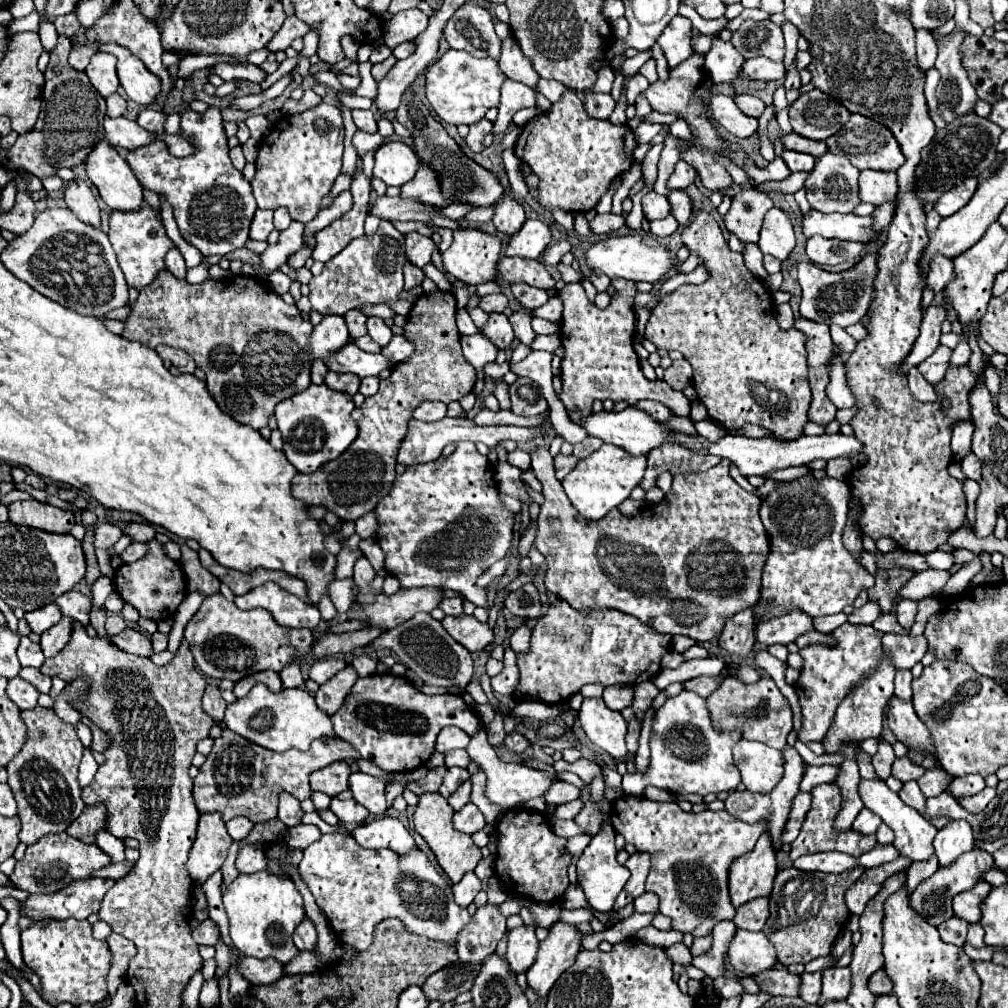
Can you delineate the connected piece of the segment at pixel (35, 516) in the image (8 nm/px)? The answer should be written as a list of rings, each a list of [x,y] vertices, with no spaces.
[[[37,500],[13,502],[9,506],[9,520],[17,526],[29,526],[53,534],[69,534],[75,524],[73,512],[49,504],[45,506],[43,502]]]

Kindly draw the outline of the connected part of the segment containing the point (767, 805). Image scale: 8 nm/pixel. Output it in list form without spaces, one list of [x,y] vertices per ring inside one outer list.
[[[785,746],[783,756],[785,756],[785,774],[783,774],[781,782],[769,794],[753,794],[749,790],[743,790],[743,792],[735,790],[735,792],[729,792],[729,796],[725,800],[725,810],[731,816],[737,816],[739,820],[745,820],[745,822],[767,820],[769,822],[769,834],[771,834],[773,846],[777,850],[781,848],[781,840],[779,840],[781,838],[781,826],[785,826],[785,818],[789,814],[789,806],[791,806],[795,794],[799,792],[799,784],[801,784],[801,776],[803,776],[803,760],[797,754],[797,750],[793,746]]]

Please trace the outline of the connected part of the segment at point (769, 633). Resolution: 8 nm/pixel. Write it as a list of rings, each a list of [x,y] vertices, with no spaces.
[[[793,610],[781,618],[761,620],[757,622],[755,642],[769,646],[769,644],[789,644],[795,642],[797,636],[813,630],[813,618],[801,614],[801,610]]]

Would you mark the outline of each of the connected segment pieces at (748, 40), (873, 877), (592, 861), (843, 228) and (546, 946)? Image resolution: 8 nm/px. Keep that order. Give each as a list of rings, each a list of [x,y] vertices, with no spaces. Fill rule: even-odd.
[[[745,20],[741,28],[733,32],[731,44],[745,58],[765,56],[769,60],[783,60],[783,54],[785,54],[783,32],[771,20],[763,20],[763,22]]]
[[[895,858],[895,860],[887,862],[885,866],[877,866],[877,868],[865,870],[865,874],[845,892],[847,908],[853,914],[861,914],[865,910],[865,904],[881,890],[885,878],[893,876],[899,870],[905,870],[909,864],[911,862],[905,862],[905,858]]]
[[[607,820],[601,826],[601,830],[591,838],[589,846],[585,848],[585,852],[577,860],[579,886],[583,888],[591,908],[597,910],[597,912],[611,912],[613,904],[615,904],[615,898],[619,896],[619,892],[623,890],[625,882],[629,880],[629,870],[617,862],[617,850],[615,850],[613,838],[615,838],[615,830],[613,830],[611,822]]]
[[[811,210],[803,218],[803,234],[807,238],[819,234],[823,238],[839,238],[851,242],[871,244],[879,238],[873,234],[873,218],[871,216],[857,216],[857,214],[817,214]]]
[[[557,920],[549,928],[549,936],[539,942],[539,954],[535,964],[527,970],[529,986],[539,994],[547,996],[555,980],[575,962],[581,950],[581,932],[573,924]]]

